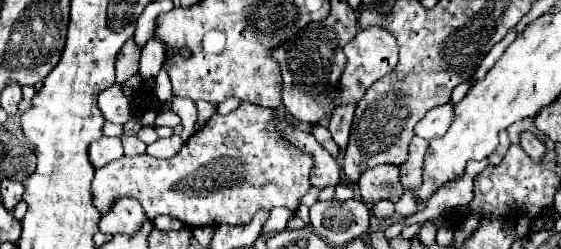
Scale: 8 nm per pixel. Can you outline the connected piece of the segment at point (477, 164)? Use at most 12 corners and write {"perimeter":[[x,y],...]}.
{"perimeter":[[488,159],[470,161],[464,173],[444,183],[426,209],[404,219],[406,225],[440,217],[442,211],[470,203],[472,183]]}

